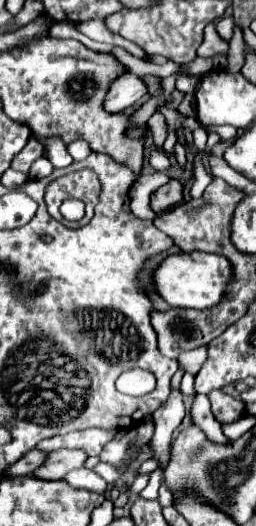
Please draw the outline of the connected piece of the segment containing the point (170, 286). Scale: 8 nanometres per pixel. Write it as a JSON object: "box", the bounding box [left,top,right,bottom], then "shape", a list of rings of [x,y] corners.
{"box":[154,252,232,310],"shape":[[[190,252],[190,254],[170,254],[154,272],[154,282],[160,296],[176,308],[196,308],[206,310],[216,306],[232,280],[232,266],[220,254],[210,252]]]}

